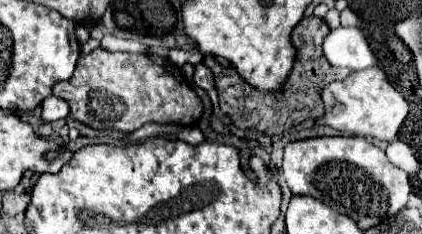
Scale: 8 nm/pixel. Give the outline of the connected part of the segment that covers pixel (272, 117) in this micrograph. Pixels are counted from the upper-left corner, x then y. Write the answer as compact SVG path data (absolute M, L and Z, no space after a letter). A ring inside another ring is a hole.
M303 17L297 27L293 29L293 43L297 47L297 59L293 65L293 71L279 93L265 93L259 89L253 89L245 83L245 79L239 77L239 73L233 67L223 67L219 65L213 57L205 57L203 63L213 71L215 75L215 87L219 91L219 105L225 115L233 121L235 127L239 129L257 129L263 131L265 135L283 135L287 129L293 125L303 123L305 119L313 117L319 119L323 117L323 101L321 101L321 89L329 85L335 79L343 79L349 75L349 69L337 69L329 65L329 61L323 55L323 39L329 33L329 27L323 19L319 17ZM289 89L289 95L287 95Z

